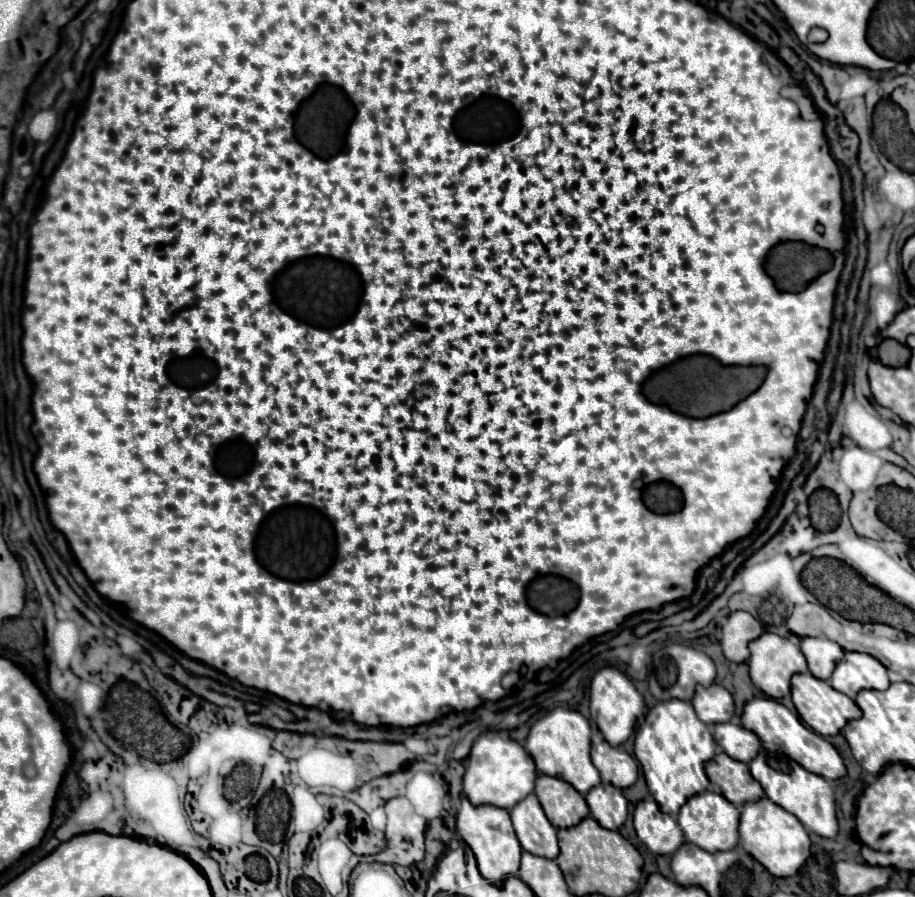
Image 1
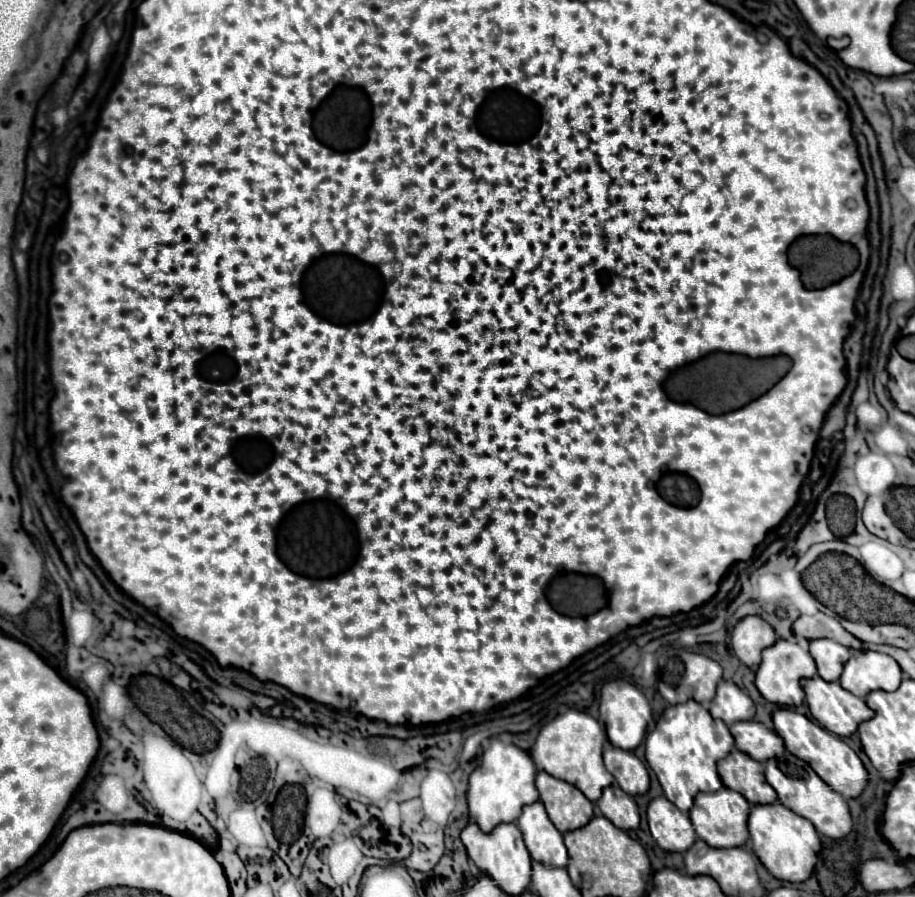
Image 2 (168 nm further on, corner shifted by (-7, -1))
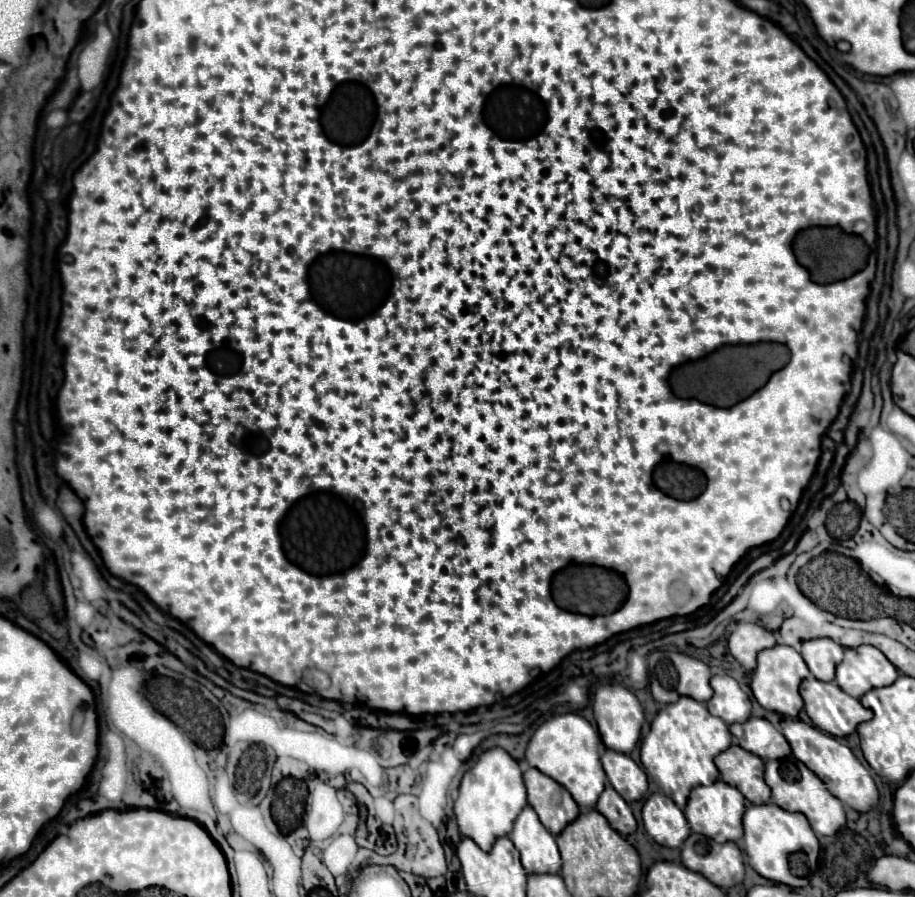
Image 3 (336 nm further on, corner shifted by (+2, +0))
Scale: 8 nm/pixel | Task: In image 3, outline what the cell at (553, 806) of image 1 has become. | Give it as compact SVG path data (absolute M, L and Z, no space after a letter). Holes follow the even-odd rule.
M528 769L524 773L524 783L528 789L528 805L538 813L542 825L552 835L558 835L578 817L578 803L552 777L538 769Z

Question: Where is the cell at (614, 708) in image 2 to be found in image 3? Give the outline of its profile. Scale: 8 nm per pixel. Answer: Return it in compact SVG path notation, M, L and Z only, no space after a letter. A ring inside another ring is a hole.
M602 685L594 693L594 719L600 731L600 737L608 749L618 753L630 753L638 739L644 723L644 711L634 693L630 693L624 685Z

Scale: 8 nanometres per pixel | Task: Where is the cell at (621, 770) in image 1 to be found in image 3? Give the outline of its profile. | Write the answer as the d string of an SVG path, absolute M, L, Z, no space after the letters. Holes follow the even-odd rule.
M606 749L606 753L602 755L602 767L612 783L614 789L618 789L618 793L622 793L622 797L626 797L626 803L638 801L644 797L646 789L648 789L648 781L646 781L646 773L624 753Z

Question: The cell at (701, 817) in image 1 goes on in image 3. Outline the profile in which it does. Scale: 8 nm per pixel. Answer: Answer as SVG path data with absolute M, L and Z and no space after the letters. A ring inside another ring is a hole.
M716 781L710 787L694 787L684 813L686 813L688 825L694 833L702 833L718 843L726 843L726 841L738 841L742 837L744 809L746 809L744 795L736 787L732 787L724 781Z

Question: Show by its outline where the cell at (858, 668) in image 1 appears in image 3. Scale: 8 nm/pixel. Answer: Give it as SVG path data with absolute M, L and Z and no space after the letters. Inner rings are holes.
M872 645L844 649L844 659L836 665L836 683L842 691L856 699L860 699L870 689L892 685L896 677L898 671L894 665L890 665L884 653Z

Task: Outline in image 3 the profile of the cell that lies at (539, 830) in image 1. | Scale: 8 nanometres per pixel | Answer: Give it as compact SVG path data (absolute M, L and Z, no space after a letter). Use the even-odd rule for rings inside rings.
M526 805L514 821L514 829L508 835L520 851L520 861L526 873L558 873L562 859L554 837L540 823L536 811Z

